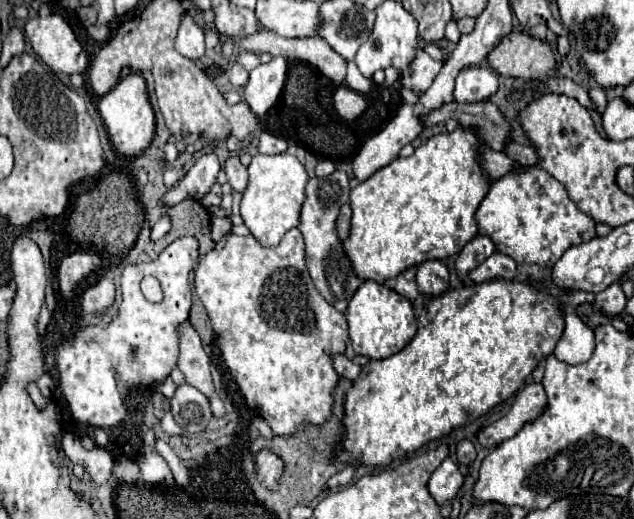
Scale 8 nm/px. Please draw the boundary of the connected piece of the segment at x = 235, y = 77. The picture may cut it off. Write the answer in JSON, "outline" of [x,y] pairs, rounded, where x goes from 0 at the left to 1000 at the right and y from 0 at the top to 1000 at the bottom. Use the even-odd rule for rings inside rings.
{"outline":[[[369,121],[363,129],[363,160],[369,168],[385,168],[391,160],[391,137],[379,121]]]}

